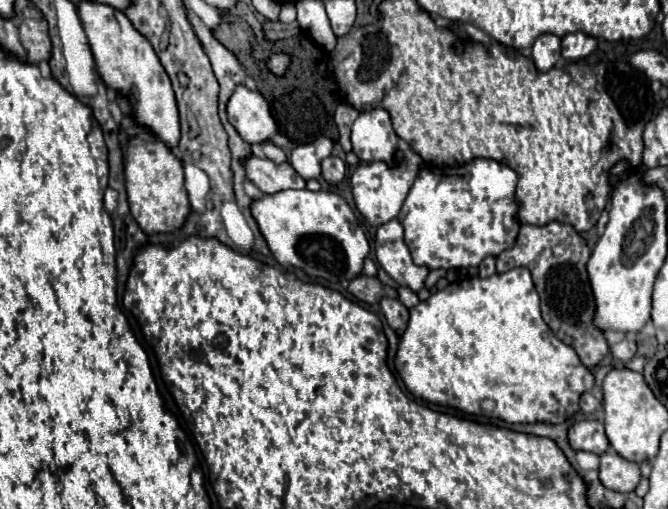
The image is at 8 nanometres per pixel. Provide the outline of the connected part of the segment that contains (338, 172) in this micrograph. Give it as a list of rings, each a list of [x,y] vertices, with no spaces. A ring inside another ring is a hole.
[[[326,157],[322,161],[322,177],[328,181],[328,183],[340,183],[346,175],[346,165],[340,157]]]

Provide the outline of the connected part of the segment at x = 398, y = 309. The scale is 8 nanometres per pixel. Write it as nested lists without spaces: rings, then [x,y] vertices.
[[[382,297],[380,299],[380,309],[388,321],[388,325],[402,333],[406,329],[406,321],[408,321],[408,309],[398,301],[398,299],[390,299],[390,297]]]

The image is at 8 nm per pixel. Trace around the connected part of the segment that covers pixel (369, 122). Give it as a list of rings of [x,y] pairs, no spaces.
[[[372,109],[368,113],[360,113],[360,117],[352,125],[352,151],[358,155],[360,161],[370,163],[370,161],[390,161],[388,165],[396,163],[396,151],[400,149],[400,139],[392,127],[390,113],[384,109]]]

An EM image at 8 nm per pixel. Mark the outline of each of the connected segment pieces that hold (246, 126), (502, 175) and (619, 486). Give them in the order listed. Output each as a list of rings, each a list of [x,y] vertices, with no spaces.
[[[238,85],[228,101],[228,121],[246,143],[262,143],[276,133],[268,101],[244,85]]]
[[[474,159],[468,165],[458,167],[424,167],[420,169],[404,205],[398,221],[404,225],[404,241],[412,253],[416,265],[426,265],[428,269],[464,269],[478,267],[486,255],[500,255],[504,249],[512,247],[520,229],[516,219],[516,173],[494,161],[494,159]]]
[[[608,449],[600,455],[600,481],[612,491],[630,493],[640,483],[640,467],[622,459],[614,449]]]

